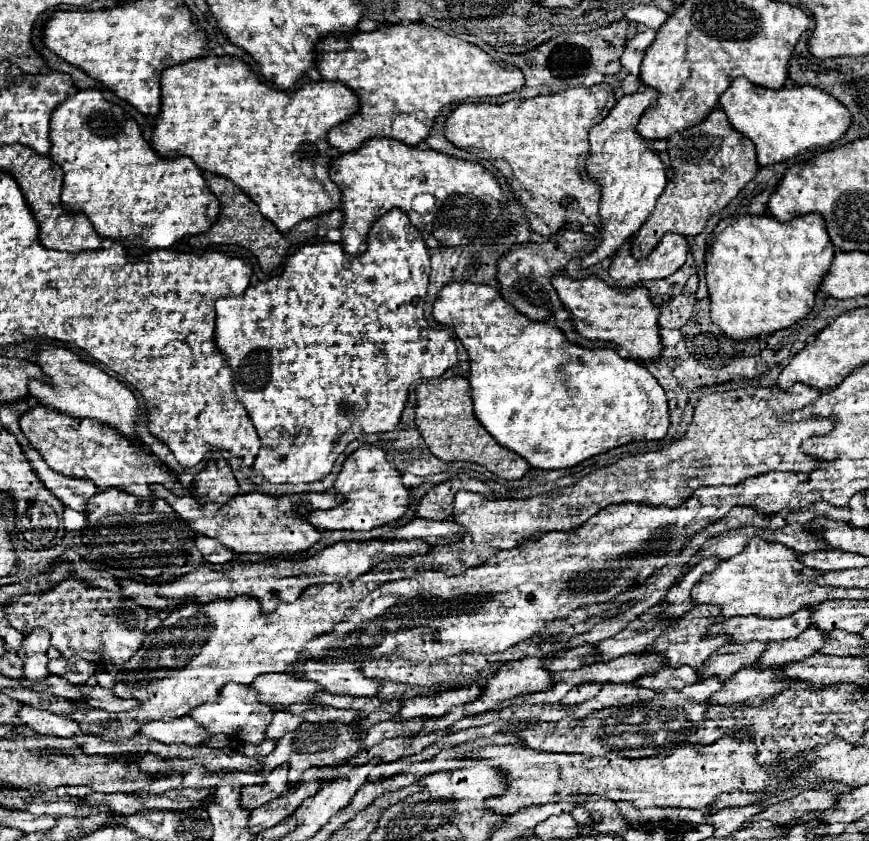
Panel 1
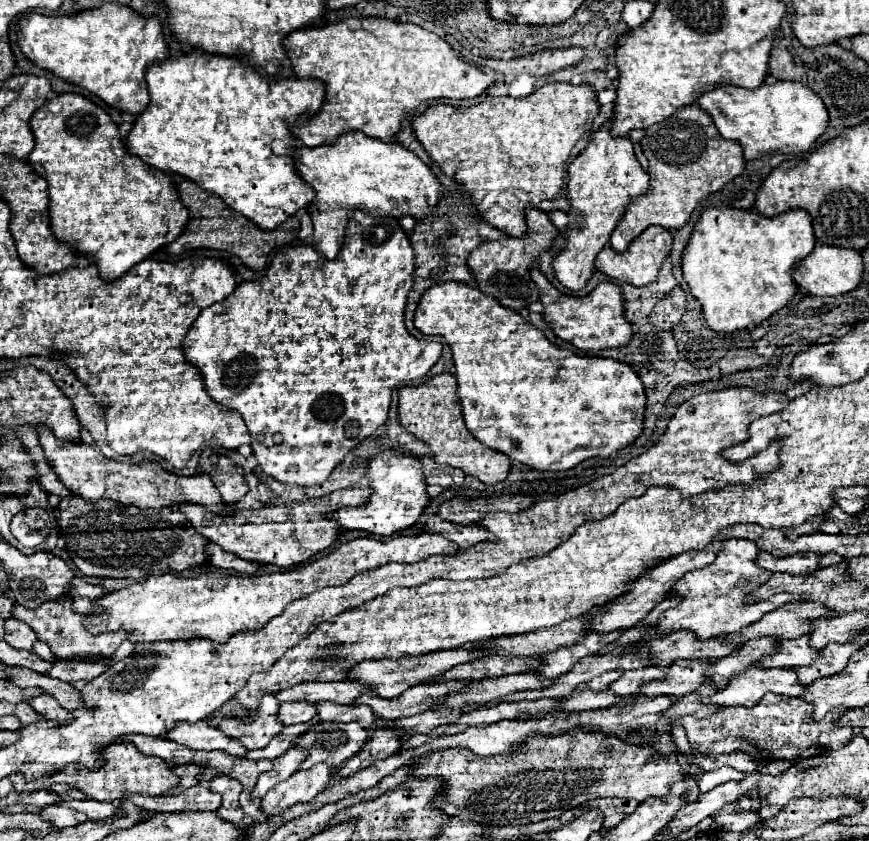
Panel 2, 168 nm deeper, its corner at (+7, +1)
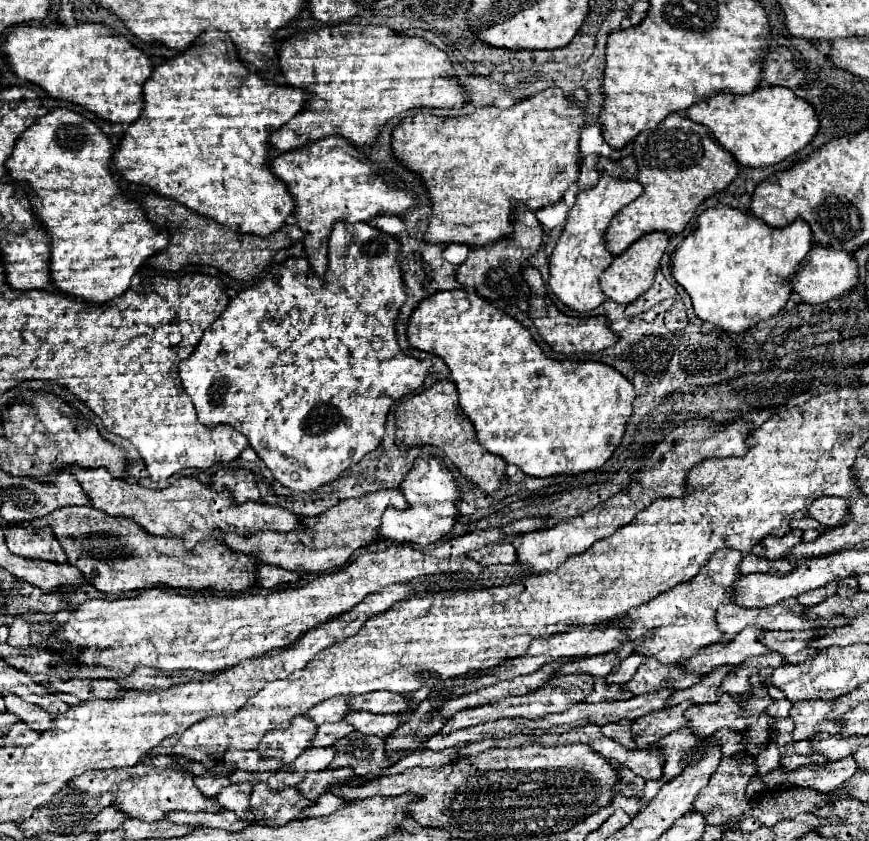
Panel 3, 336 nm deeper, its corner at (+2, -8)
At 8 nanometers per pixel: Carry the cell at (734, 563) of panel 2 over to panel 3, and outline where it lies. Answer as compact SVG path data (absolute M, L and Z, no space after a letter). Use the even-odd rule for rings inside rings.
M736 549L718 551L710 557L706 567L700 569L694 581L686 581L686 585L676 585L674 589L670 589L670 593L662 593L662 597L630 609L626 615L622 615L622 619L618 617L616 621L622 621L622 625L630 629L630 641L646 637L636 647L636 651L644 655L654 655L662 663L680 663L694 657L706 645L724 641L726 637L716 625L716 609L722 603L730 603L730 589L734 589L734 581L742 577L738 567L742 557L744 555Z

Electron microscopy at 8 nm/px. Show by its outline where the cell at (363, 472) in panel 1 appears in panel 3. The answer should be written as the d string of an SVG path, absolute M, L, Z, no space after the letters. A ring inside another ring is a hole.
M418 457L410 469L410 473L404 477L404 481L398 485L402 495L408 501L408 509L398 511L394 507L388 507L382 515L382 525L376 529L380 539L390 539L392 543L418 543L428 545L438 541L442 535L446 535L454 519L458 515L458 509L454 503L460 499L460 491L454 485L452 473L434 457L422 459Z

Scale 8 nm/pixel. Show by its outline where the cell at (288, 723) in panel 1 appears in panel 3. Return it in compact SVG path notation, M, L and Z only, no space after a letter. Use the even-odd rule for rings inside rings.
M332 697L330 701L322 701L322 705L316 705L314 709L310 709L306 717L310 717L316 725L322 725L322 723L336 723L346 713L350 713L346 697Z

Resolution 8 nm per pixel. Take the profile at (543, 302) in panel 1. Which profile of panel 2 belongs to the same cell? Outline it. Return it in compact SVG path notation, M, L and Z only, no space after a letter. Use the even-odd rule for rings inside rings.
M525 208L527 218L527 234L521 238L503 238L503 240L491 240L479 244L467 258L467 266L471 274L475 276L479 290L495 296L503 306L511 310L525 310L531 302L539 300L539 290L535 282L531 282L529 270L535 262L535 256L543 254L549 244L553 244L553 238L557 234L557 228L549 220L549 216L543 210L537 208Z

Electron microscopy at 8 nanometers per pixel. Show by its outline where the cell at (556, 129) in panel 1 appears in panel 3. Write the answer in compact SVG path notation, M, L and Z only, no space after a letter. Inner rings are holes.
M558 87L526 97L510 109L480 107L464 117L436 117L426 113L404 117L394 129L392 149L408 169L420 173L430 191L434 217L424 239L430 243L466 243L470 247L490 245L510 237L514 203L526 203L528 209L538 211L562 201L568 189L564 169L580 157L580 133L584 125L586 111Z

